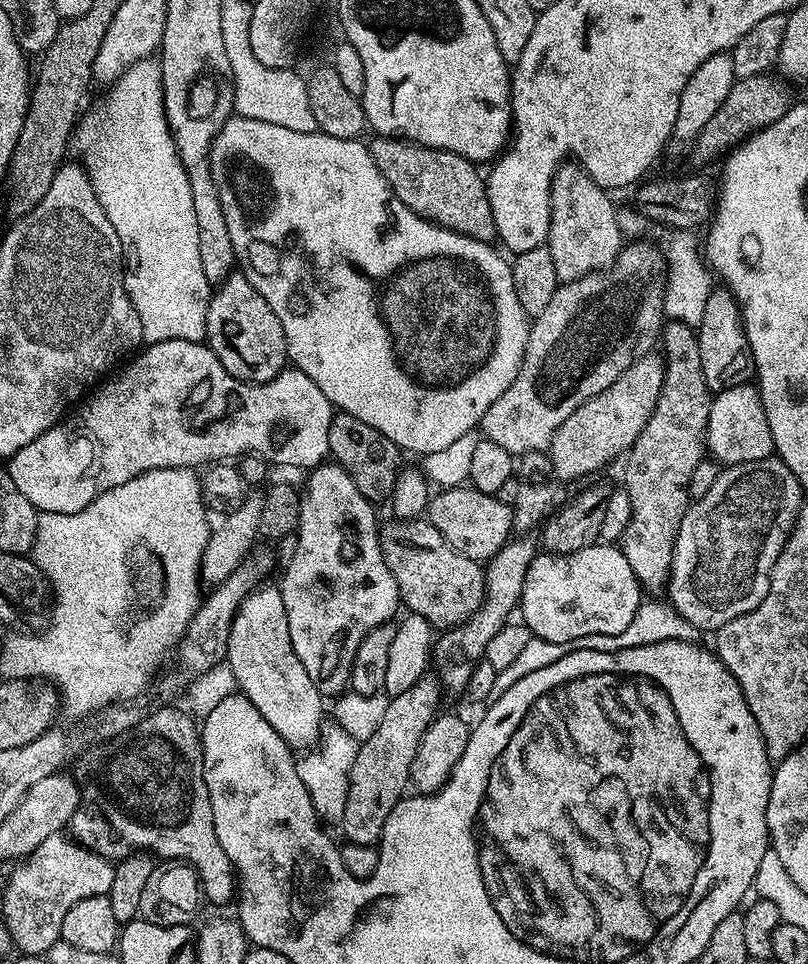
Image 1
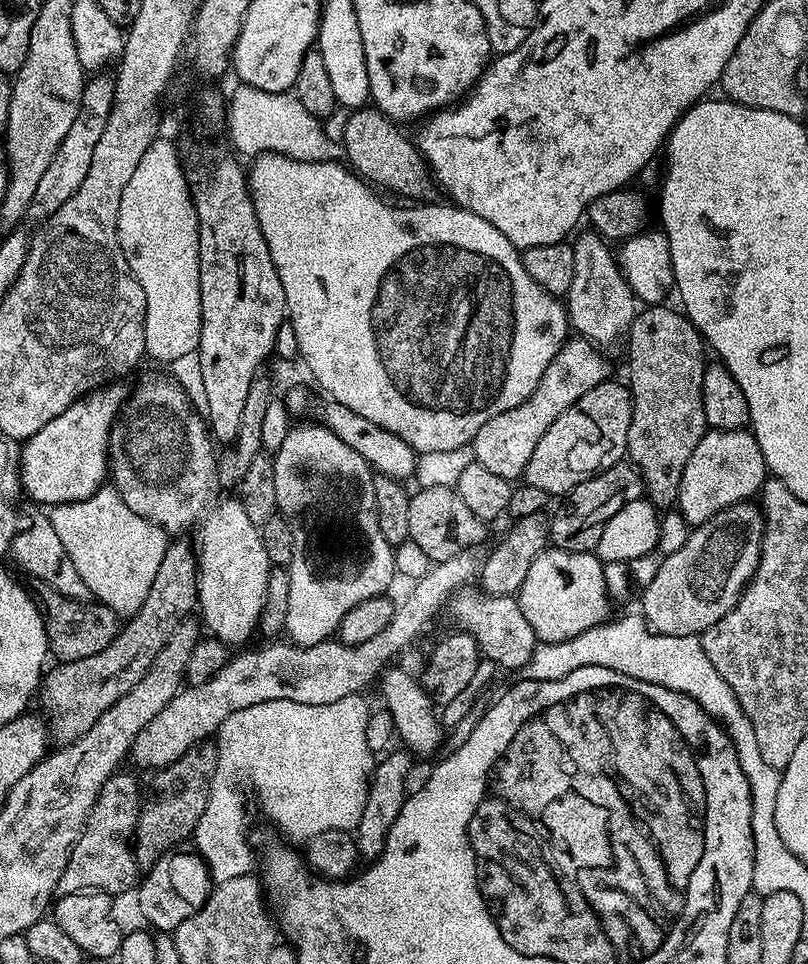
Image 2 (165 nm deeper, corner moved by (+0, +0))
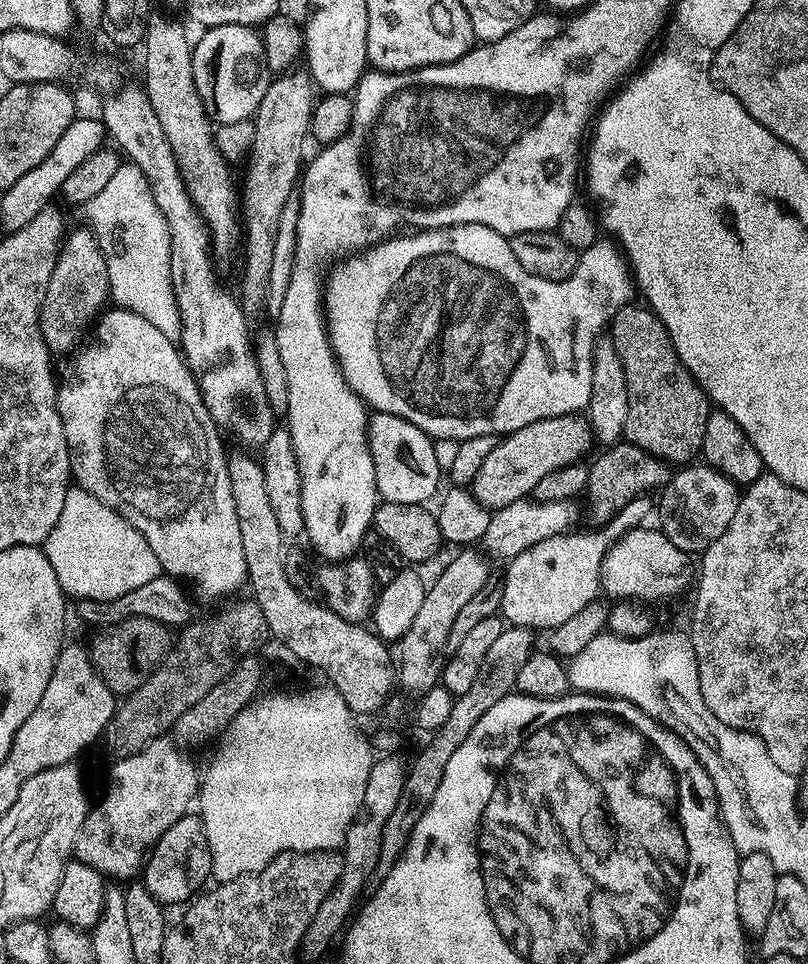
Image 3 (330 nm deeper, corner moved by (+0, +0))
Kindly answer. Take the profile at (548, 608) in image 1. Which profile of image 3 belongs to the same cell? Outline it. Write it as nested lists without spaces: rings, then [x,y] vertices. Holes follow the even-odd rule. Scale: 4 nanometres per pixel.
[[[600,526],[587,536],[584,532],[569,531],[563,536],[546,538],[538,546],[530,546],[522,554],[507,561],[508,573],[503,573],[504,593],[500,612],[509,625],[539,630],[553,630],[577,614],[587,603],[597,599],[601,591],[600,567],[602,558],[616,540],[617,529]]]

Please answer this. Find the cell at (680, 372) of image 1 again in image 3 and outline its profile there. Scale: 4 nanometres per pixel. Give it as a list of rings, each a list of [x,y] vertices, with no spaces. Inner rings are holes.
[[[635,303],[628,304],[625,308],[618,309],[610,318],[610,330],[612,328],[610,339],[622,358],[622,370],[626,370],[628,409],[623,439],[669,465],[684,466],[701,455],[710,401],[700,383],[692,377],[692,371],[678,358],[670,342],[670,334],[666,326],[656,317],[656,313],[647,306],[636,307]]]

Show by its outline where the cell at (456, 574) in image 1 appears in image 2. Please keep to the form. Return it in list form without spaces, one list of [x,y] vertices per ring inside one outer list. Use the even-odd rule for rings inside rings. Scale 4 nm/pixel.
[[[463,586],[452,593],[446,604],[447,612],[459,631],[469,632],[476,639],[481,657],[492,660],[501,669],[518,670],[528,661],[530,654],[534,654],[538,641],[516,596],[491,596],[479,586]]]

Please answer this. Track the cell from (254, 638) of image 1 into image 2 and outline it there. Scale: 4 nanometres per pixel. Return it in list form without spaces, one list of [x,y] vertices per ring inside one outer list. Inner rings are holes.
[[[144,376],[133,392],[131,389],[116,423],[112,425],[106,455],[110,461],[111,487],[116,489],[122,502],[126,502],[130,510],[134,510],[134,514],[161,525],[169,534],[184,534],[191,524],[200,520],[200,533],[196,536],[197,541],[195,540],[198,545],[196,599],[198,612],[204,615],[203,627],[207,631],[209,628],[208,632],[227,646],[247,645],[252,631],[257,631],[260,622],[266,598],[267,578],[273,564],[268,560],[261,529],[254,522],[250,522],[250,518],[246,518],[246,510],[240,505],[239,499],[227,500],[226,497],[220,496],[224,494],[216,479],[218,452],[205,417],[196,413],[196,408],[188,401],[187,394],[174,381],[167,380],[164,376]]]

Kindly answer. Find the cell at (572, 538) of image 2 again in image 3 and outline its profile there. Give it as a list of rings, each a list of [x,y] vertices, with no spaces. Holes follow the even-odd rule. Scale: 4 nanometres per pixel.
[[[617,442],[605,447],[603,451],[604,453],[602,453],[596,461],[591,461],[588,470],[588,486],[586,489],[586,497],[588,496],[588,516],[593,520],[593,525],[596,526],[604,526],[612,522],[612,519],[614,519],[631,500],[636,500],[639,496],[646,495],[651,488],[656,488],[656,490],[663,489],[674,475],[673,469],[669,467],[665,461],[658,459],[657,456],[650,455],[646,450],[642,450],[633,444]]]

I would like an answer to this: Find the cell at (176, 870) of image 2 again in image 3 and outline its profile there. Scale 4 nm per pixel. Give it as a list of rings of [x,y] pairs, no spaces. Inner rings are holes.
[[[186,814],[181,820],[174,822],[174,826],[170,826],[170,830],[162,834],[162,838],[158,838],[158,842],[148,853],[142,869],[142,883],[161,904],[183,905],[205,887],[204,883],[209,883],[211,875],[212,855],[204,833],[204,823],[200,821],[199,815]]]

